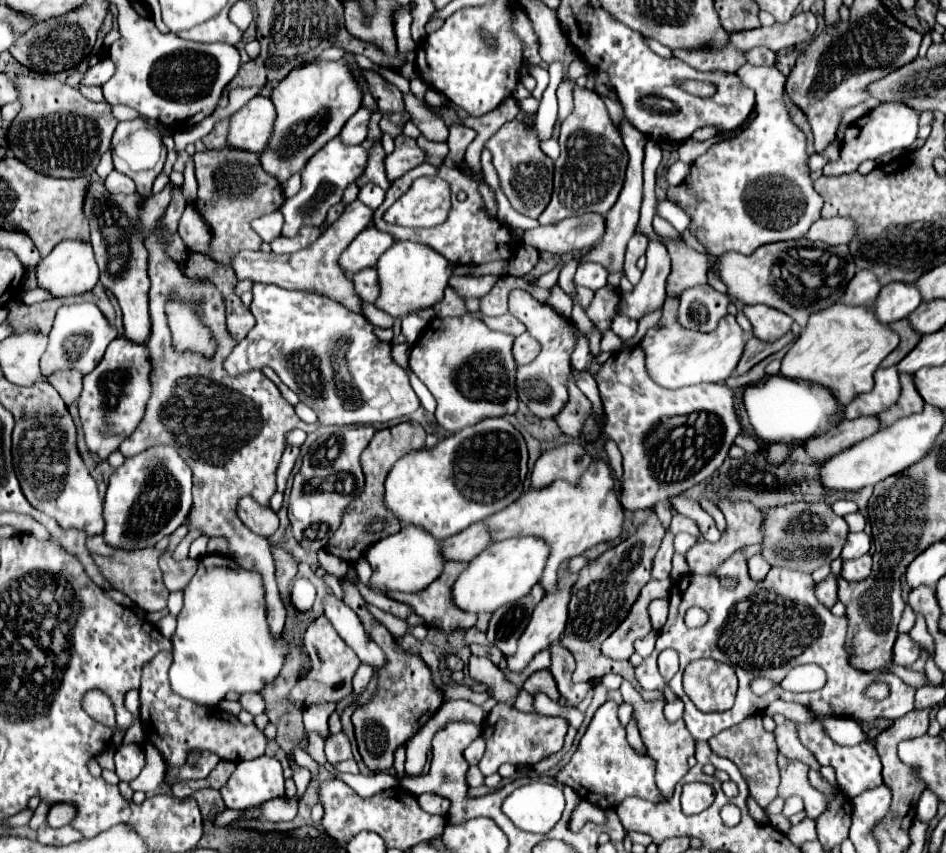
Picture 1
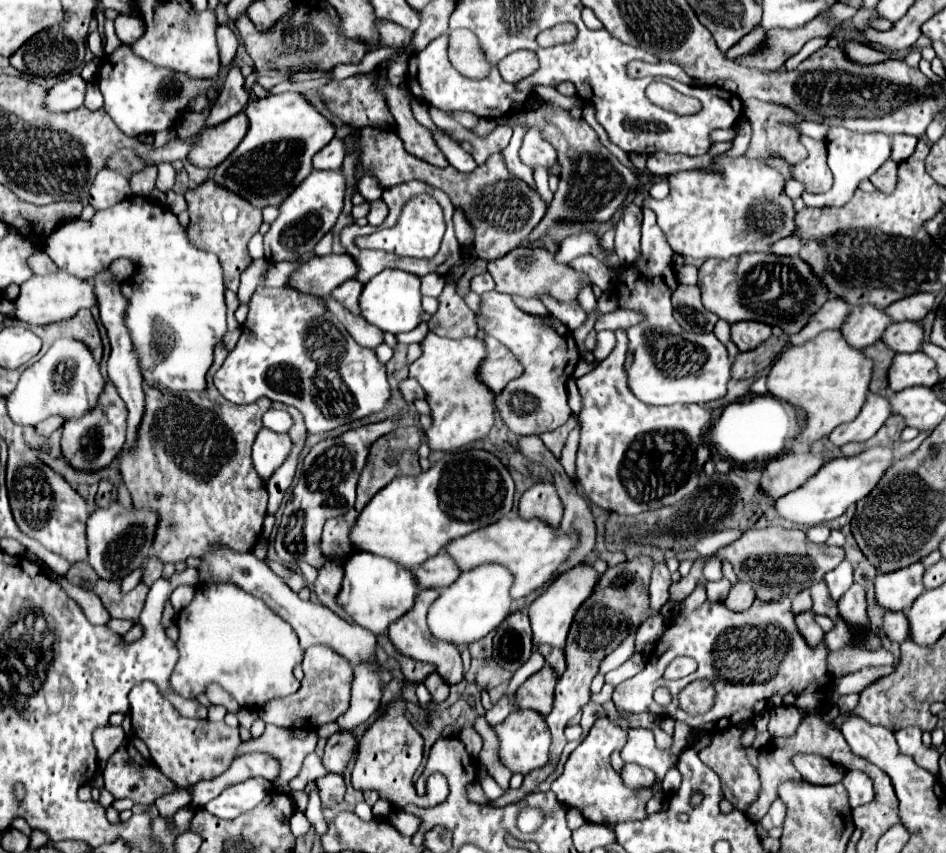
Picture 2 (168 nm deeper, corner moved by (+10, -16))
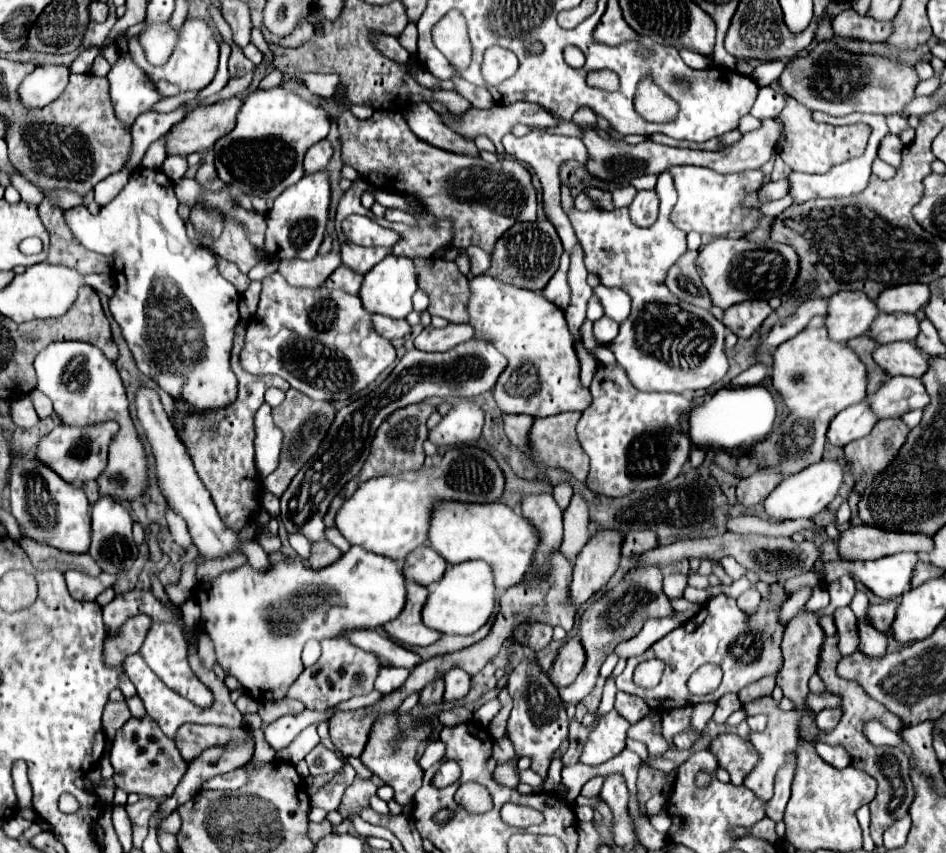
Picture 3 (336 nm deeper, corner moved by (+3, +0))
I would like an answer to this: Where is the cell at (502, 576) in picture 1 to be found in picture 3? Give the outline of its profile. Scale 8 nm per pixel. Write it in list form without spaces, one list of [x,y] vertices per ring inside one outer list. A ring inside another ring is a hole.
[[[469,560],[447,568],[441,580],[429,584],[429,598],[423,606],[423,622],[443,634],[473,634],[495,610],[495,584],[491,566],[483,560]]]

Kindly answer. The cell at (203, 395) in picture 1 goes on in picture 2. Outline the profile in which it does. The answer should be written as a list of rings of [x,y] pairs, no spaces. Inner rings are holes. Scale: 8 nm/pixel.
[[[222,342],[216,345],[216,352],[214,352],[214,364],[212,368],[208,370],[208,388],[206,392],[188,392],[184,396],[164,396],[162,390],[156,390],[156,388],[148,388],[144,386],[146,390],[146,414],[144,414],[144,420],[140,424],[140,430],[138,430],[138,442],[134,448],[128,448],[124,450],[124,456],[122,456],[122,462],[120,462],[120,470],[122,470],[122,478],[132,494],[132,500],[134,500],[134,506],[136,508],[152,508],[158,512],[158,524],[156,524],[156,534],[154,534],[154,556],[162,562],[162,564],[178,564],[178,562],[184,562],[188,556],[200,556],[204,552],[210,550],[210,546],[214,544],[224,544],[224,546],[230,546],[232,550],[238,550],[238,552],[252,552],[254,544],[258,542],[260,534],[262,534],[262,520],[266,516],[266,500],[268,500],[268,494],[266,494],[266,484],[264,480],[258,476],[258,472],[254,470],[252,466],[252,458],[250,458],[250,452],[252,452],[252,444],[254,444],[254,438],[256,438],[256,432],[262,428],[262,414],[272,406],[272,400],[268,398],[260,398],[258,402],[254,404],[246,404],[246,406],[238,406],[238,404],[232,404],[228,402],[226,398],[220,396],[220,392],[216,390],[214,382],[212,382],[212,376],[216,374],[216,370],[224,364],[228,356],[228,350]]]

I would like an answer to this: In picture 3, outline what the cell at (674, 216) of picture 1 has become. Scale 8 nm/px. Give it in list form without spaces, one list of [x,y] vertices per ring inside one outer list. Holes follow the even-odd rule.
[[[669,172],[659,174],[655,192],[659,196],[659,216],[657,216],[657,222],[649,228],[633,226],[633,222],[629,220],[627,208],[611,210],[611,212],[607,210],[579,212],[577,208],[573,208],[571,212],[567,212],[567,216],[571,220],[571,226],[575,228],[575,234],[579,236],[579,242],[583,244],[587,270],[595,272],[601,278],[601,284],[617,286],[625,290],[633,300],[631,314],[621,324],[619,336],[607,346],[611,348],[617,362],[627,372],[633,386],[645,392],[687,392],[687,390],[709,388],[729,372],[729,360],[725,356],[725,326],[709,310],[703,310],[679,300],[665,286],[667,268],[671,268],[671,264],[675,264],[675,260],[681,254],[685,254],[687,242],[685,242],[685,232],[681,232],[669,222],[669,212],[677,202],[677,192],[673,188],[673,180]]]

